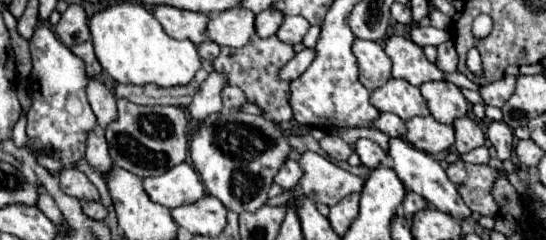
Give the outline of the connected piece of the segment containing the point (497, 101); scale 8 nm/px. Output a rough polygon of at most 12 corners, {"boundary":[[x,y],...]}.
{"boundary":[[516,76],[482,86],[487,105],[502,108],[514,94]]}

